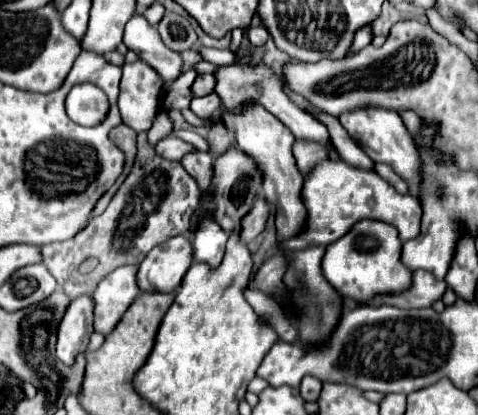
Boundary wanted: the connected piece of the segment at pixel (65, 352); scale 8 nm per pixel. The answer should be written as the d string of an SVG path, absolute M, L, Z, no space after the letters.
M77 297L69 303L57 327L57 357L71 365L79 353L85 353L89 335L93 333L93 299Z

